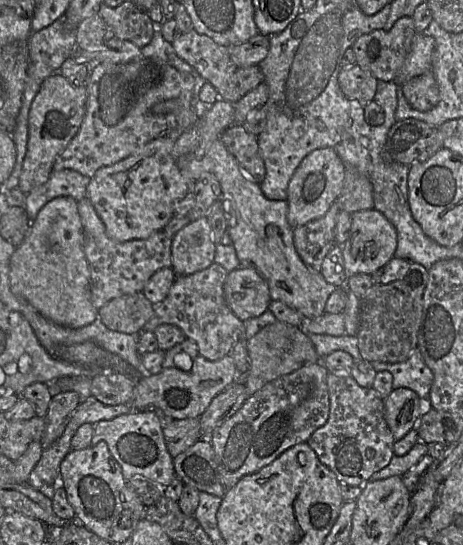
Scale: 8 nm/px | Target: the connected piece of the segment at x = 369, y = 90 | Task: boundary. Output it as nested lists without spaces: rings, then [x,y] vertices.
[[[355,64],[349,67],[342,67],[338,75],[338,84],[346,98],[365,106],[374,99],[378,79]]]

